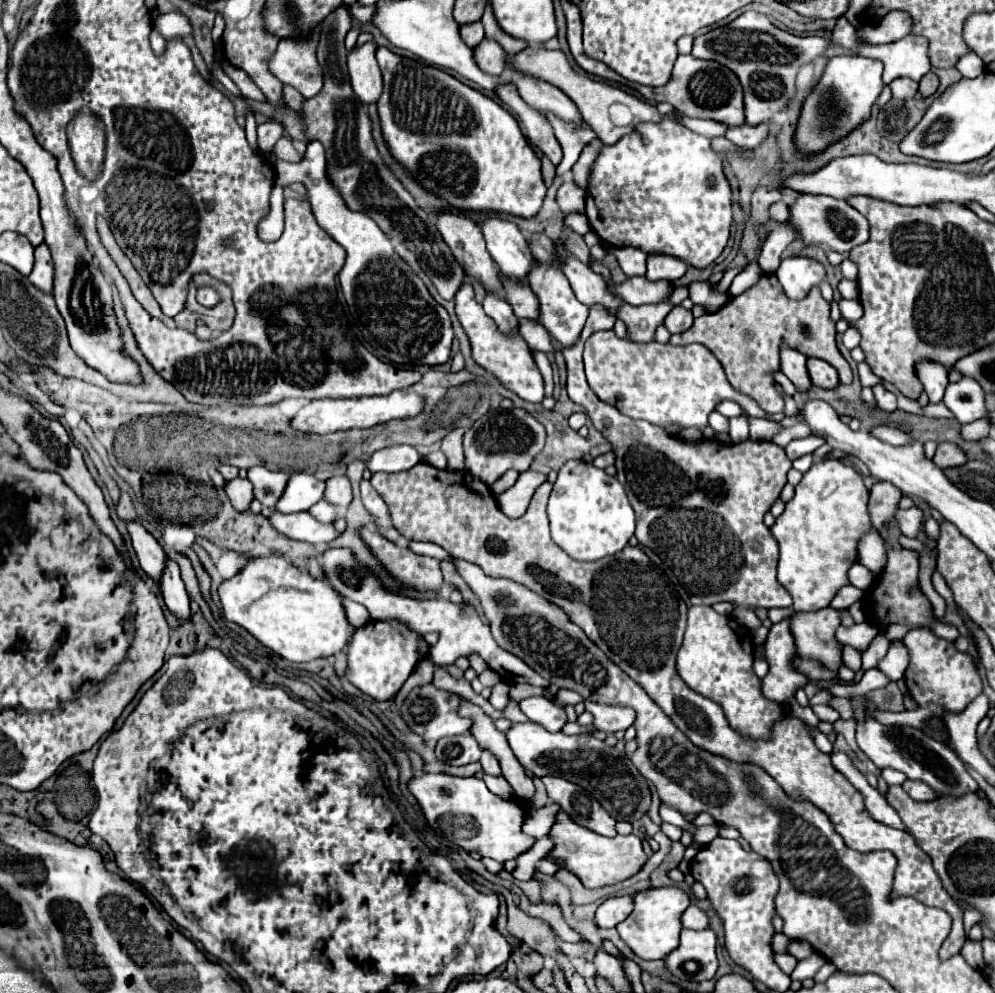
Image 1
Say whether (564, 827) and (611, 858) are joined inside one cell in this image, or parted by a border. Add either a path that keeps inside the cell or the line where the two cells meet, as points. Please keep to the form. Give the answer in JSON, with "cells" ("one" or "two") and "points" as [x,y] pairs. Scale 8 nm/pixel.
{"cells":"one","points":[[609,855]]}

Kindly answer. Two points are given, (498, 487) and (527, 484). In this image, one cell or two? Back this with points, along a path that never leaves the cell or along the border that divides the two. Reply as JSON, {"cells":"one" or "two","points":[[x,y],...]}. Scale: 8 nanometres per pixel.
{"cells":"two","points":[[496,497],[499,496],[499,494],[505,492],[505,490],[511,488],[511,486],[514,486],[517,483],[517,480],[519,479],[520,473]]}

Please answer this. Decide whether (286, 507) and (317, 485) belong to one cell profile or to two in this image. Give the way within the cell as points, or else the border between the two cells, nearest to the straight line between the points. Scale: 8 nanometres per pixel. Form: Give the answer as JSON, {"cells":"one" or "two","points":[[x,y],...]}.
{"cells":"one","points":[[301,502]]}

